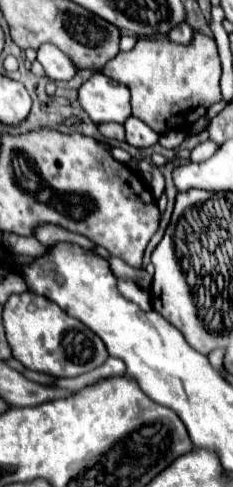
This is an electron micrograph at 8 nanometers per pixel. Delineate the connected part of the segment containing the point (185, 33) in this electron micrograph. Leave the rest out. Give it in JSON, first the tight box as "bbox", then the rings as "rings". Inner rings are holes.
{"bbox":[169,23,193,45],"rings":[[[181,23],[175,31],[169,33],[169,39],[179,43],[179,45],[189,45],[191,39],[193,39],[193,29],[187,23]]]}

